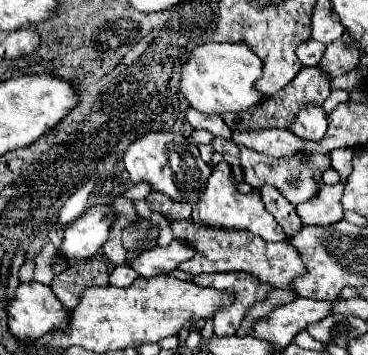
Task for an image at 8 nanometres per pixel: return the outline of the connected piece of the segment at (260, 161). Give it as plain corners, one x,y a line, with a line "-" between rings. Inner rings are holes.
213,137
213,143
211,147
221,153
221,155
235,155
239,157
241,161
241,167
243,167
243,175
245,175
245,183
249,183
253,189
259,189
263,185
271,185
275,187
291,205
297,205
297,203
305,203
309,199
313,199
319,189
321,189
321,183
323,183
323,173
331,169
331,157
329,155
321,155
321,153
297,153
297,155
291,155
291,157
279,157
279,159
273,159
273,157
267,157
267,155
261,155
253,149
247,149
247,147
241,147
233,141
225,141
221,137

